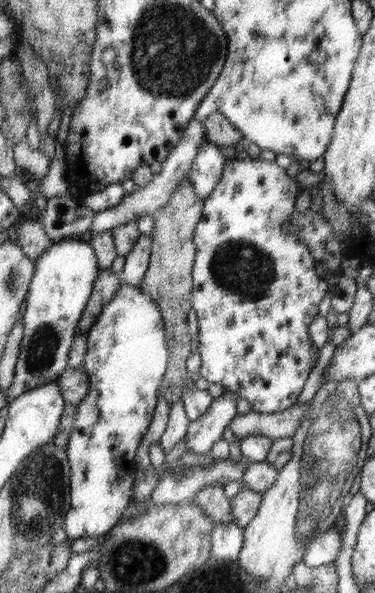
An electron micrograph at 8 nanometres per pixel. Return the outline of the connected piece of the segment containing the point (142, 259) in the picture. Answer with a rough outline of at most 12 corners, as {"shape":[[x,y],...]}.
{"shape":[[141,234],[118,273],[140,286],[149,267],[151,236]]}

